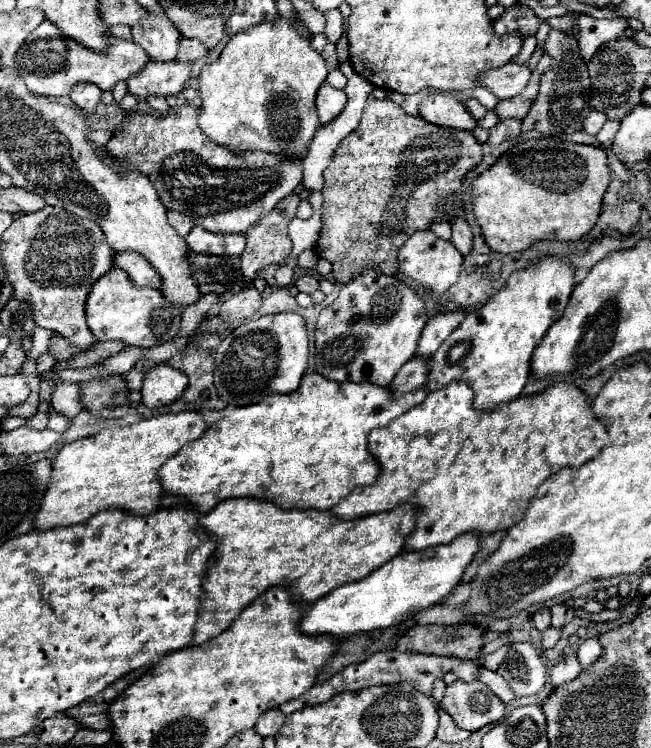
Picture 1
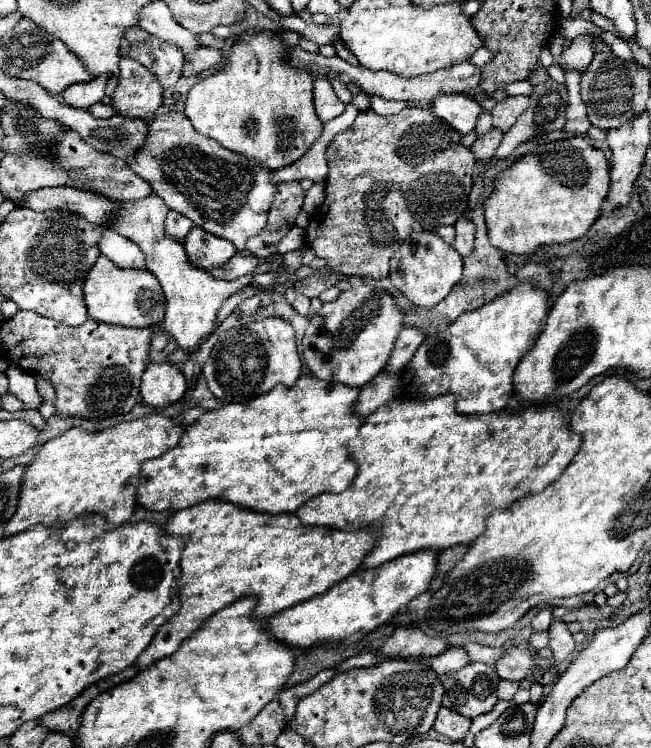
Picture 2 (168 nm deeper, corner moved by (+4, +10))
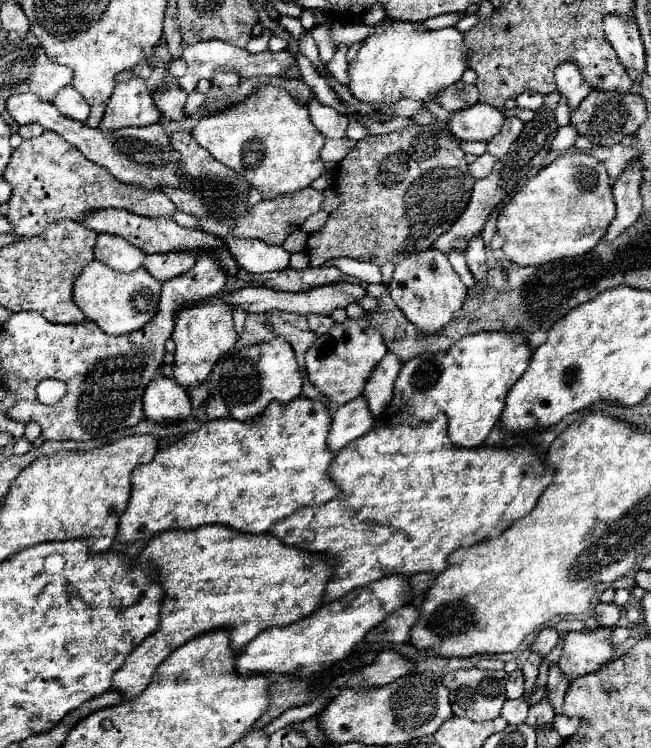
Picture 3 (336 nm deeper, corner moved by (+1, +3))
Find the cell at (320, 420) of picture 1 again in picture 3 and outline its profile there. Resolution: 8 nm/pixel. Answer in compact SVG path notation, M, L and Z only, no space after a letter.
M297 397L289 405L271 403L267 411L253 423L233 417L205 423L193 433L187 433L173 445L157 451L155 459L139 465L131 477L131 497L127 511L119 519L117 541L133 543L151 539L169 529L191 531L203 525L225 525L241 533L265 533L273 523L285 519L307 505L323 505L337 497L339 489L327 477L327 467L333 455L327 451L327 433L331 413L321 401Z

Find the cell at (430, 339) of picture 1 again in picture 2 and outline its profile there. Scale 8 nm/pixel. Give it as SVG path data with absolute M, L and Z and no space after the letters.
M404 326L398 340L396 340L396 346L394 346L394 352L392 352L392 358L388 360L388 366L386 370L392 370L392 372L398 372L402 370L414 356L414 352L418 350L418 346L426 340L426 334L418 328L412 328L412 326Z

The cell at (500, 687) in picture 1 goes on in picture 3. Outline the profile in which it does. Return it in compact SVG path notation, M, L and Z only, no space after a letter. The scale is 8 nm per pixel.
M513 699L513 701L505 701L501 709L501 717L509 725L521 725L527 719L527 711L529 711L529 705L523 699Z

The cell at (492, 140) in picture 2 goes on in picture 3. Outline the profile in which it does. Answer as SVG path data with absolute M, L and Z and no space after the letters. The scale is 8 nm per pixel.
M485 153L485 155L477 157L477 159L469 165L469 173L471 173L475 179L483 179L483 177L487 177L487 175L491 173L491 169L493 169L495 163L497 163L497 159L491 157L489 153Z

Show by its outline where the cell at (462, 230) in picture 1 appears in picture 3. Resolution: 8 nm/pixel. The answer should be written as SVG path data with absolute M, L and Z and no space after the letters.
M475 237L475 241L471 241L467 253L465 253L469 271L473 273L473 277L477 281L485 281L487 277L487 255L485 255L485 245L481 237Z

